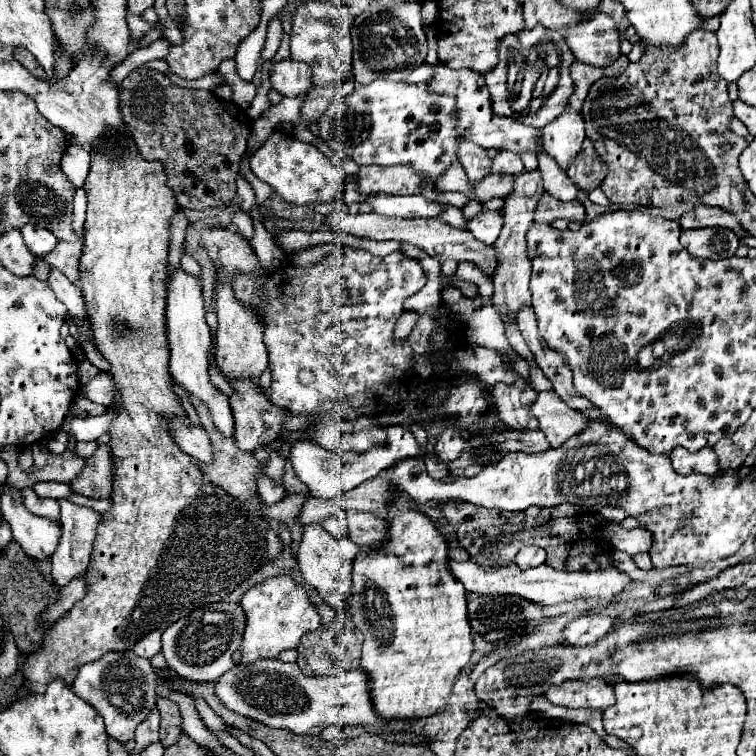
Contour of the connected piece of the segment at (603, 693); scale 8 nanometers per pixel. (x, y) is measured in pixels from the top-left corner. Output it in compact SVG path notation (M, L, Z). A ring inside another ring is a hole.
M593 680L593 684L585 684L583 688L571 692L565 688L551 688L545 692L545 698L551 700L557 706L565 708L593 708L593 710L605 710L607 706L615 704L613 686L605 680Z

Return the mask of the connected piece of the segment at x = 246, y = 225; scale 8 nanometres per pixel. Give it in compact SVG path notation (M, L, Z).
M237 208L235 210L235 214L233 214L233 226L239 232L243 232L243 236L247 240L251 240L251 236L253 236L253 224L251 224L251 216L243 208Z

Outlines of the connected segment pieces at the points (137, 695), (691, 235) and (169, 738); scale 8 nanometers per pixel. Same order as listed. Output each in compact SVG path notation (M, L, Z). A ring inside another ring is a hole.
M125 650L107 652L101 660L81 666L73 682L73 690L83 700L91 702L91 706L95 706L95 710L103 716L109 736L121 742L129 742L135 736L137 724L145 720L151 706L155 706L155 682L157 674L153 672L149 660L139 658L137 654L133 654L133 650Z
M707 228L707 230L683 230L681 244L697 258L727 258L735 254L739 238L729 228Z
M157 698L157 708L161 712L161 744L167 748L179 740L181 730L181 714L175 702L169 698Z

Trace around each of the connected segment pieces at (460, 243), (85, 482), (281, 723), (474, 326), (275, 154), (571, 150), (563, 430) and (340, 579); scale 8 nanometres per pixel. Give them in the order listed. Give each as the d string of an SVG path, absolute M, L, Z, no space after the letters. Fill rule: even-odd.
M335 210L327 218L327 226L339 234L353 234L353 236L363 236L363 238L373 238L373 240L399 240L407 242L413 246L419 246L425 250L429 256L435 254L447 254L449 258L457 262L473 262L477 264L485 274L495 270L495 254L491 254L491 246L483 246L483 242L475 240L469 230L457 230L437 218L383 218L379 214L359 214L359 212L341 212Z
M101 442L93 456L87 458L79 478L71 482L73 492L89 498L109 498L113 482L113 458L109 442Z
M259 660L251 666L237 664L215 682L217 698L233 712L263 722L275 728L287 728L297 734L319 734L327 726L359 726L365 732L381 734L383 730L403 732L411 728L413 720L381 718L375 714L371 702L371 680L367 672L349 670L335 676L305 676L295 662L281 660ZM277 668L277 670L275 670Z
M491 304L473 312L471 320L465 326L465 336L469 342L473 340L473 344L479 344L479 346L487 346L495 350L503 348L503 352L513 350L505 338L503 322Z
M273 130L269 138L251 154L251 172L267 182L285 202L333 202L345 188L345 174L313 144L305 144L291 134Z
M567 108L561 116L549 122L543 132L543 148L545 152L559 164L561 170L567 170L575 156L581 150L581 142L585 138L585 126L579 112Z
M553 390L539 392L537 400L529 404L529 410L539 420L539 428L553 448L559 448L567 438L583 432L587 426L585 416L569 408Z
M311 524L303 528L301 546L297 552L297 562L303 572L303 578L307 584L315 586L325 602L329 602L335 608L343 608L343 604L349 598L351 592L351 566L353 558L359 552L359 546L355 546L349 538L339 540L333 534L329 534L321 524Z

